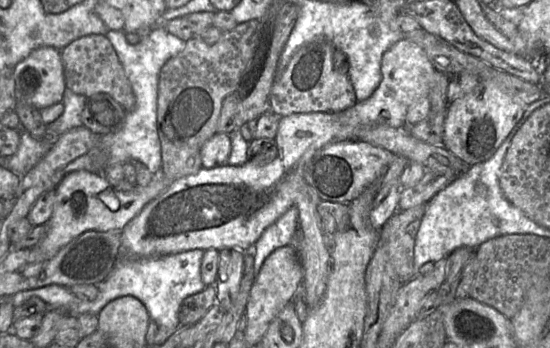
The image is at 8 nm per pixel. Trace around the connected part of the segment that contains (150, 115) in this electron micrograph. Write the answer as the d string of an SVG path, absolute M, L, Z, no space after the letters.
M161 23L151 28L147 36L134 45L127 42L123 30L110 30L106 33L106 37L115 49L136 99L134 108L126 113L121 129L100 135L101 146L108 154L106 166L139 161L155 174L161 169L161 143L157 130L159 72L168 59L184 49L186 42L169 33Z

